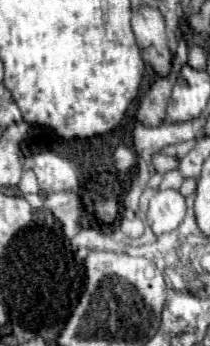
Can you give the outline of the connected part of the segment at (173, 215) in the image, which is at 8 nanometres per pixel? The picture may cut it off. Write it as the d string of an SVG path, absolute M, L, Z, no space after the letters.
M159 190L149 202L147 224L159 236L175 230L185 218L185 198L177 190Z

